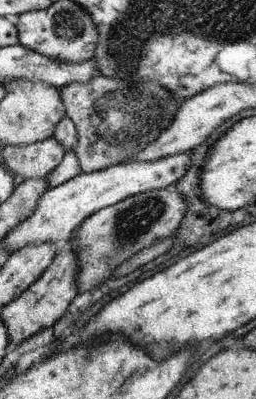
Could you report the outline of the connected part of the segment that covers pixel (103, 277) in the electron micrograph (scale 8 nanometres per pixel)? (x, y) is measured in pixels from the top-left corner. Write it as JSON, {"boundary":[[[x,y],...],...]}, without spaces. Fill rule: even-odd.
{"boundary":[[[175,189],[153,190],[143,192],[124,200],[118,201],[92,213],[83,221],[71,240],[78,270],[76,273],[76,287],[78,293],[85,293],[101,285],[113,277],[116,269],[128,262],[140,251],[156,245],[157,241],[164,241],[173,237],[189,211],[188,199],[183,193]]]}

